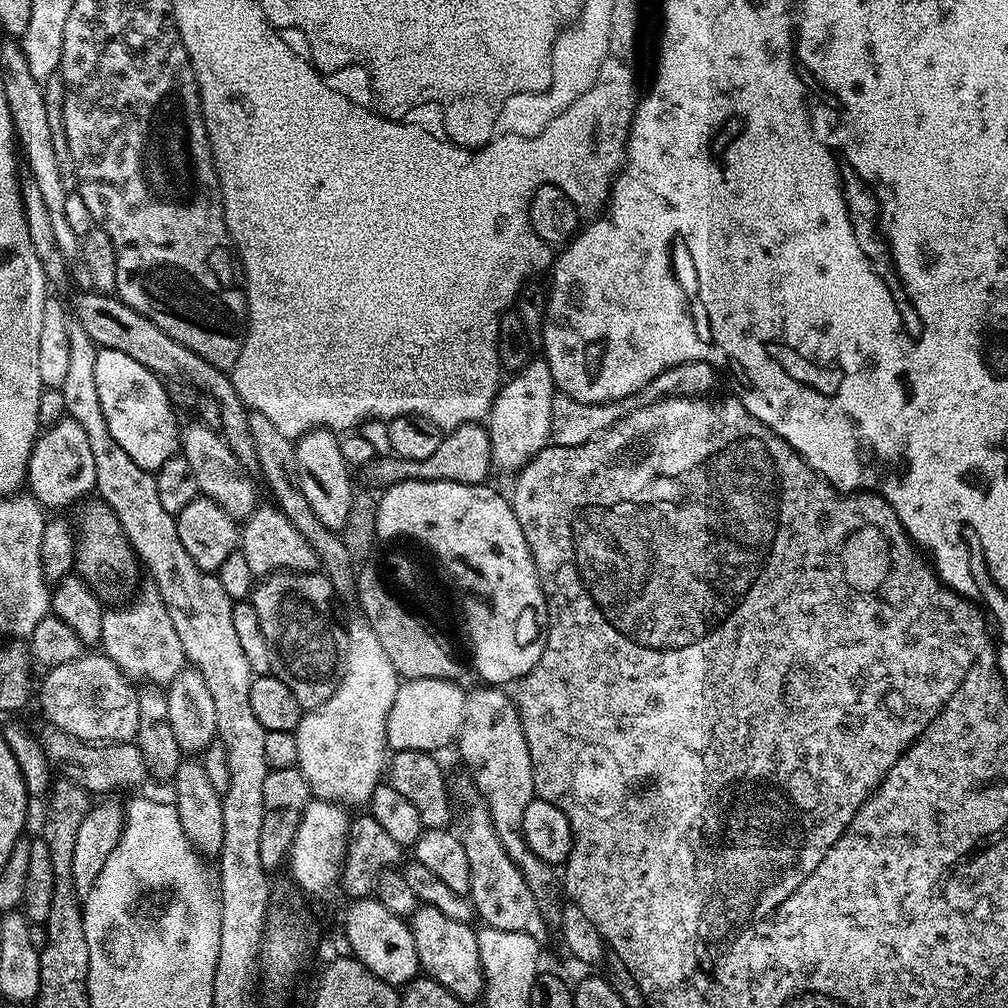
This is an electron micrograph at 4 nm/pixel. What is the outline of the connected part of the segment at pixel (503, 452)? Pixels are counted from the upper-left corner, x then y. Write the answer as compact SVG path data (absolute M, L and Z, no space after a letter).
M533 358L509 382L501 383L492 409L486 417L492 462L497 469L515 474L550 444L550 406L558 389L552 380L550 366L543 358Z

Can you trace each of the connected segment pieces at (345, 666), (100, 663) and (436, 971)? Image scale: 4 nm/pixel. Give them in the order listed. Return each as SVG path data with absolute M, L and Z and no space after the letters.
M356 614L349 622L348 640L348 656L346 652L342 660L342 679L336 685L334 694L330 694L330 698L326 698L326 702L322 702L317 708L305 711L298 722L295 730L298 742L296 762L315 799L329 800L331 804L364 806L376 787L382 783L386 772L387 715L390 714L395 692L399 690L402 680L396 675L386 650L382 650L378 634L370 630L370 622L366 622L363 615Z
M82 654L74 662L66 662L57 668L49 668L43 674L44 681L40 684L40 706L44 710L44 716L49 725L58 730L62 730L66 734L74 734L74 738L82 738L89 742L98 744L118 744L121 742L132 742L136 739L136 731L138 730L138 692L134 687L133 681L129 680L127 676L122 674L122 670L118 670L118 666L114 666L112 659L103 654L97 656L88 656L89 654Z
M434 906L417 907L410 917L410 927L423 975L437 980L462 1001L479 1001L484 995L484 971L478 954L477 929L472 924L454 922L454 918L434 910Z

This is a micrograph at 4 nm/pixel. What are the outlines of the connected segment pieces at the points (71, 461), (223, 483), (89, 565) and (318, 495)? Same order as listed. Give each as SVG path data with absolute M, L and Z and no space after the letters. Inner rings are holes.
M62 419L56 424L47 425L36 437L30 462L28 463L28 478L26 488L30 495L45 509L64 508L67 504L75 505L95 489L96 475L94 474L94 453L90 451L90 442L86 439L86 430L77 420Z
M193 422L184 424L180 433L180 452L190 462L190 470L194 470L194 478L198 482L201 493L213 500L230 518L237 522L247 520L248 516L257 508L256 484L251 480L249 469L243 468L234 458L234 450L226 446L224 437L214 428L205 424Z
M92 499L81 503L80 513L74 517L74 528L78 533L74 572L83 578L86 586L90 586L90 590L100 597L101 601L120 602L131 597L141 587L142 565L114 510L110 510L110 506L99 499Z
M312 428L299 437L295 445L298 482L302 486L302 494L306 494L306 502L310 502L322 526L326 526L332 532L339 532L346 526L354 487L352 488L353 473L348 467L346 458L342 458L337 433L331 428Z

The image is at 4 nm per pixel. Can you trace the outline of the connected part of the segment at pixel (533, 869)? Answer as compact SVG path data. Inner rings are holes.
M479 687L471 689L465 698L465 717L462 720L458 737L460 756L464 759L464 764L468 767L468 772L472 775L477 790L480 791L479 799L488 809L490 822L494 826L494 834L498 834L498 842L502 842L502 850L506 850L510 862L518 866L522 878L526 878L526 886L530 886L530 894L534 894L534 902L538 902L538 910L542 918L550 926L556 926L560 923L562 907L562 888L558 883L557 869L551 864L542 862L542 858L538 858L538 854L534 854L534 850L526 846L526 838L522 834L522 818L526 814L526 806L530 806L530 802L537 799L537 795L534 790L534 770L530 762L530 750L520 725L520 714L516 711L513 697L509 693L507 696L504 693L507 691L503 687Z

